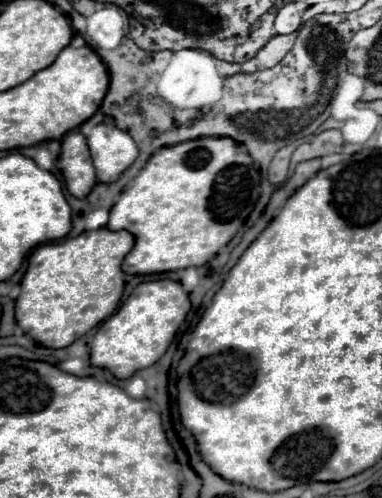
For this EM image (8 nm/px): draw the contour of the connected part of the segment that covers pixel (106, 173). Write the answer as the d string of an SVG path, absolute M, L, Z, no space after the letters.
M106 124L94 126L88 146L100 182L116 182L138 156L136 142L126 132L108 128Z

